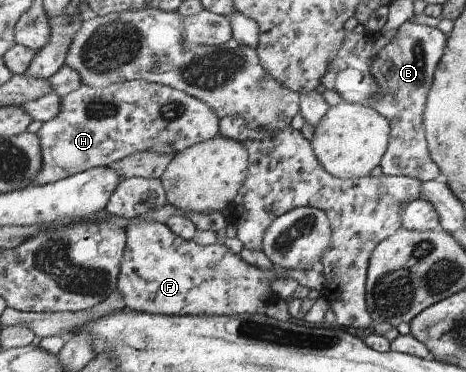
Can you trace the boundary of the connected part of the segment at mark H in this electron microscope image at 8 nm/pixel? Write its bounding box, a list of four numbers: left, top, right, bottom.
[34,80,221,186]

